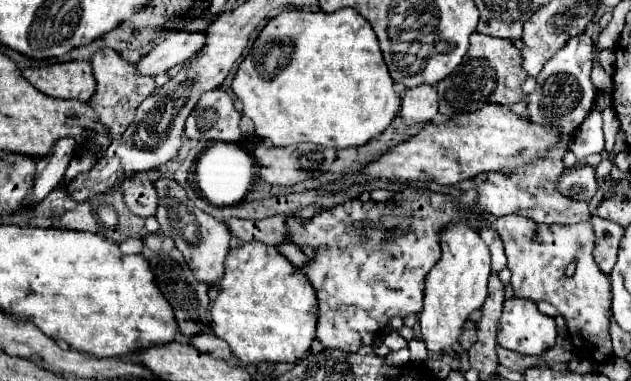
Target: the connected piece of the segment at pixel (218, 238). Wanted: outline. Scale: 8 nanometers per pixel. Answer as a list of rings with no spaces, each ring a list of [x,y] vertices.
[[[158,174],[158,178],[154,180],[154,188],[160,198],[156,210],[160,232],[170,236],[176,242],[178,250],[184,254],[188,266],[192,268],[192,272],[200,282],[214,284],[216,280],[220,280],[224,274],[224,258],[228,254],[228,244],[230,244],[228,226],[224,226],[224,222],[216,220],[214,216],[194,206],[194,202],[188,198],[182,184],[178,184],[174,178]]]

